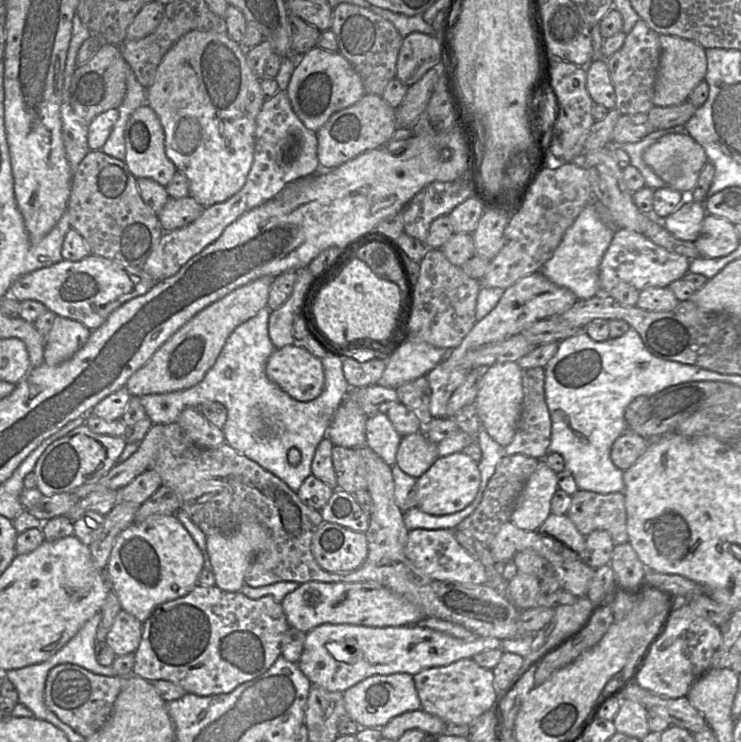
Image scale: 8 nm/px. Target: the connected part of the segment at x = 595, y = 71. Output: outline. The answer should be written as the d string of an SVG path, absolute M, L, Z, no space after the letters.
M605 58L593 59L586 67L586 88L594 104L616 109L616 94Z

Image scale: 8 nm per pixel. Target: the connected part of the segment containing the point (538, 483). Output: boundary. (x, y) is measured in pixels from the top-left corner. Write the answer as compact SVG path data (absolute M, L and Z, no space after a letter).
M539 459L536 470L521 491L511 522L526 531L538 530L551 511L551 500L558 489L557 473Z

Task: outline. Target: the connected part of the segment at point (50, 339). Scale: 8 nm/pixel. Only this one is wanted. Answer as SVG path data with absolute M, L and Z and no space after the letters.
M56 316L46 337L44 363L58 365L70 359L89 339L91 330L80 321Z

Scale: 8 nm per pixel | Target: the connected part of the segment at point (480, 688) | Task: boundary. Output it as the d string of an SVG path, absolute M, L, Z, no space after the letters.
M463 658L444 666L426 668L413 675L421 701L421 709L436 715L447 724L470 725L498 701L491 669L478 665L472 658Z

